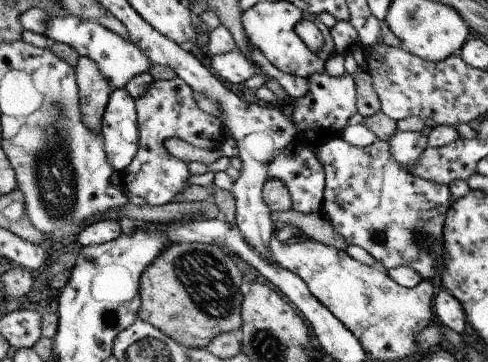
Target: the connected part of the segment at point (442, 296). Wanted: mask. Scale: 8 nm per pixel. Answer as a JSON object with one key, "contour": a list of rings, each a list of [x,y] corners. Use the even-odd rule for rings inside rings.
{"contour":[[[438,288],[433,296],[433,313],[435,314],[434,319],[438,323],[463,335],[467,323],[465,310],[456,297],[444,288]]]}

